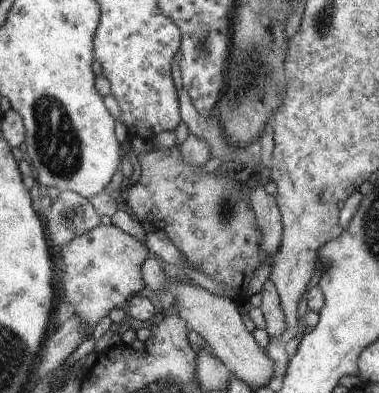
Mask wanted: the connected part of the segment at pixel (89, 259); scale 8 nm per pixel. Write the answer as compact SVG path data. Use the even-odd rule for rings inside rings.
M101 224L99 227L88 231L82 236L76 237L72 242L61 246L61 259L65 263L65 273L61 275L62 301L69 302L75 307L74 314L77 314L88 329L86 339L91 337L92 333L103 327L101 319L107 317L108 313L115 308L125 309L127 301L135 296L136 293L147 293L144 284L141 266L147 261L151 253L147 246L135 237L121 231L117 226L110 224L108 226Z

